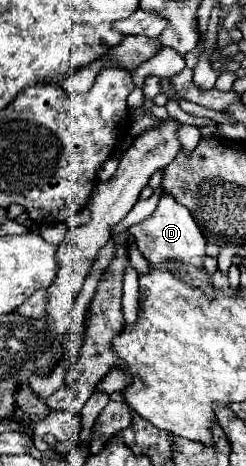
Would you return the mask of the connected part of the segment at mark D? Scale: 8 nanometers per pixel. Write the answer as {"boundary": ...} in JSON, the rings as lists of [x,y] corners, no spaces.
{"boundary":[[[165,192],[161,194],[155,212],[149,218],[145,218],[143,222],[131,226],[129,232],[133,234],[139,252],[147,258],[149,264],[157,264],[157,262],[165,262],[165,260],[181,260],[181,262],[187,262],[193,266],[203,264],[205,238],[203,238],[201,230],[193,222],[193,216],[189,214],[189,210],[183,204],[175,202],[175,198]]]}

